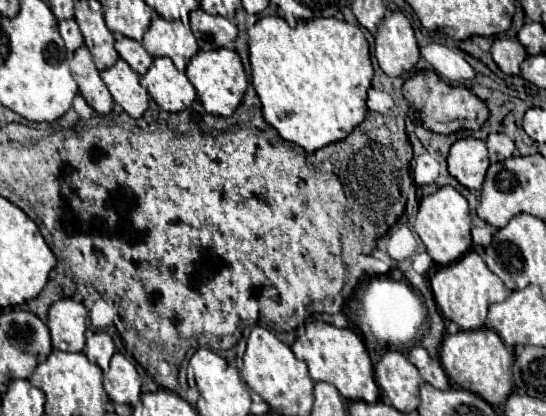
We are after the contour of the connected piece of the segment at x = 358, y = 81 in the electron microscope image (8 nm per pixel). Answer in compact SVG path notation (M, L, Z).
M267 16L249 30L249 48L251 82L261 100L261 114L283 140L301 146L305 152L317 152L331 142L343 140L365 120L365 98L371 88L373 66L369 44L359 26L337 18L315 18L313 22L299 20L297 26L291 28L283 18Z

